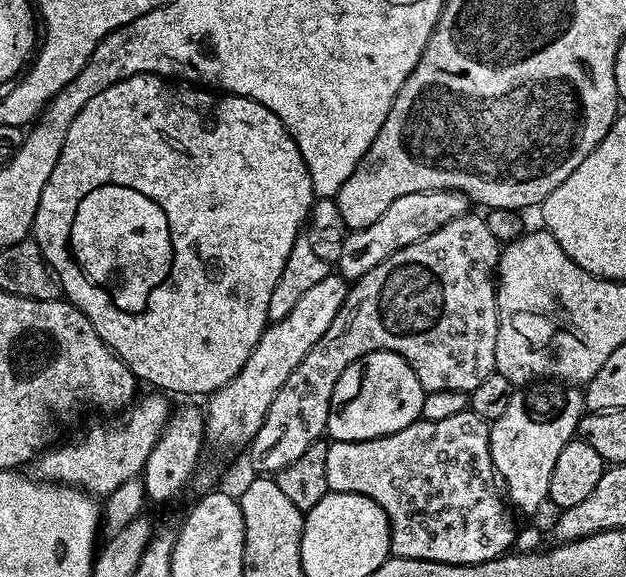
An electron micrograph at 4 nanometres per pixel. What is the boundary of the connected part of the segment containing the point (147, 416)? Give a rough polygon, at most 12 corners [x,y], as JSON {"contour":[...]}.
{"contour":[[160,392],[45,449],[39,477],[109,496],[141,477],[170,417]]}

